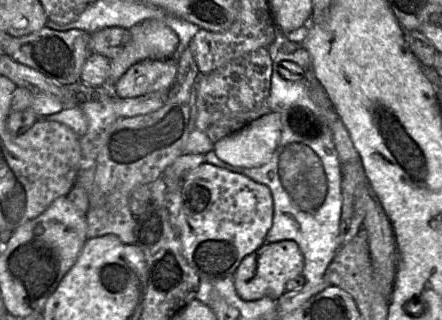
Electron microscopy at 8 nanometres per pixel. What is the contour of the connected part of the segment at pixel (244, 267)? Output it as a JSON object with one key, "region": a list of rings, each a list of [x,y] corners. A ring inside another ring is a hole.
{"region":[[[294,240],[267,242],[246,255],[237,266],[233,281],[238,296],[247,301],[264,297],[276,300],[286,291],[286,283],[298,275],[302,275],[304,257]]]}

